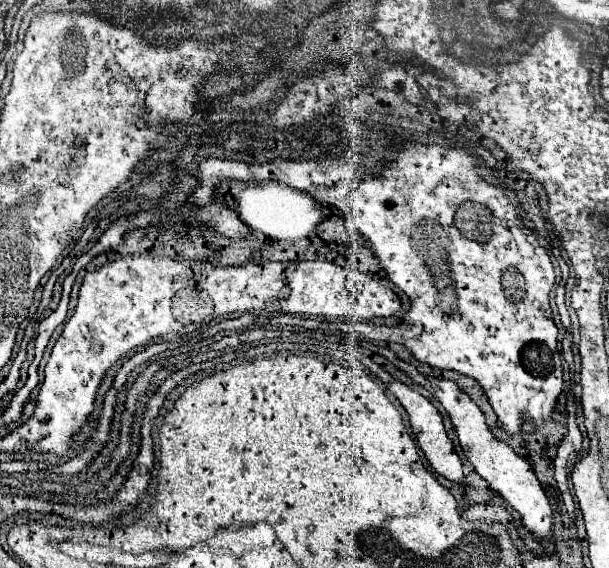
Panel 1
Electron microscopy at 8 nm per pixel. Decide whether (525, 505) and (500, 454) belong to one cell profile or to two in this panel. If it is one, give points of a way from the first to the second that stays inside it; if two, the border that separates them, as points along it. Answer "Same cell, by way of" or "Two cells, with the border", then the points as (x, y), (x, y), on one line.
Same cell, by way of (512, 479)

